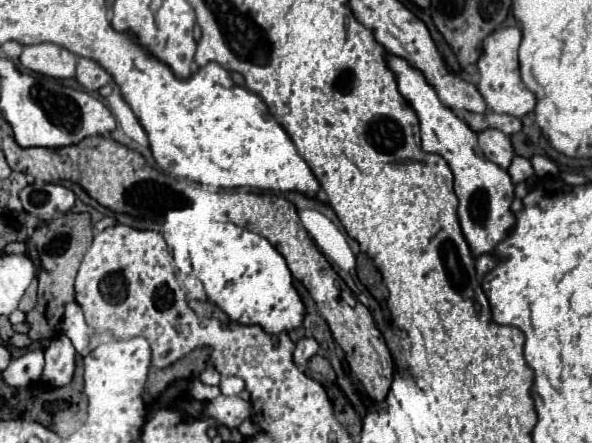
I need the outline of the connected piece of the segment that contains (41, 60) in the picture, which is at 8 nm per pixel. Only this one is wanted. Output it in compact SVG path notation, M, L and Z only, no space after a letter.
M39 43L39 45L27 45L21 53L21 65L47 75L55 79L69 79L75 75L77 57L69 53L67 49L53 45L53 43Z

